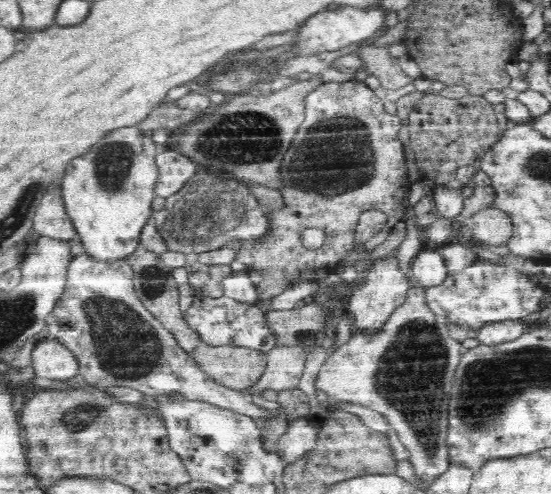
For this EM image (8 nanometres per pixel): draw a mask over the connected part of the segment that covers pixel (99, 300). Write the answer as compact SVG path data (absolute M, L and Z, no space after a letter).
M83 253L72 257L68 268L65 289L47 319L48 333L50 338L58 340L74 354L79 365L78 375L85 383L102 390L117 386L140 391L147 398L138 405L151 412L156 409L154 401L159 395L172 394L180 397L182 394L187 400L207 402L239 412L254 420L263 418L266 421L272 416L268 410L252 403L251 394L234 391L216 383L188 353L180 348L174 335L164 328L139 299L133 285L134 271L125 259L102 262Z

